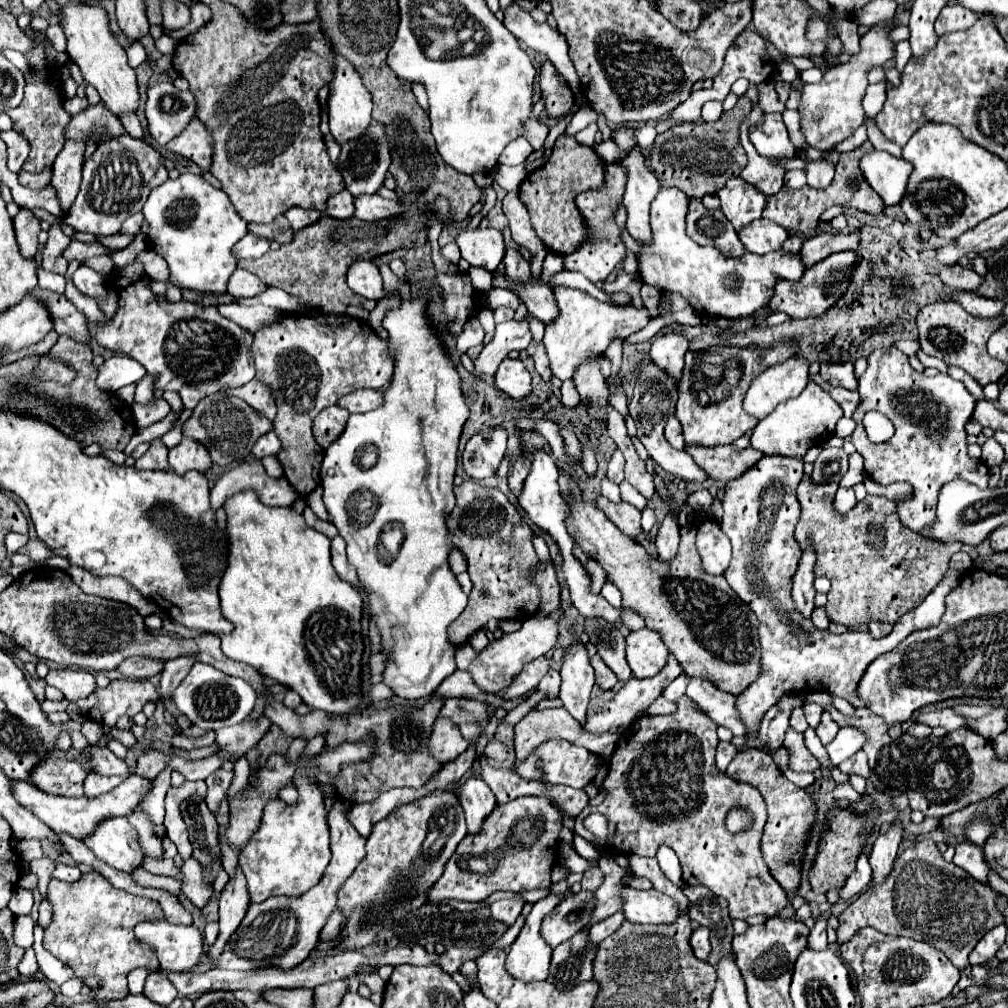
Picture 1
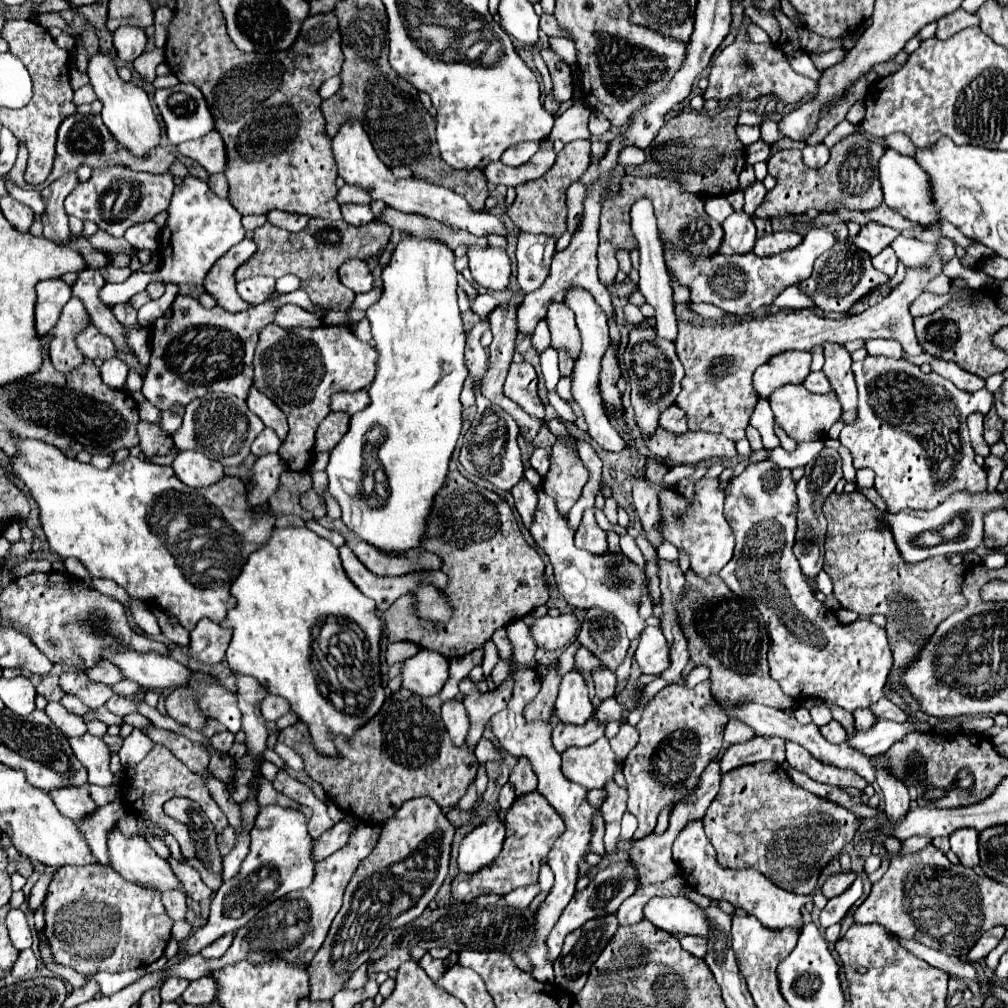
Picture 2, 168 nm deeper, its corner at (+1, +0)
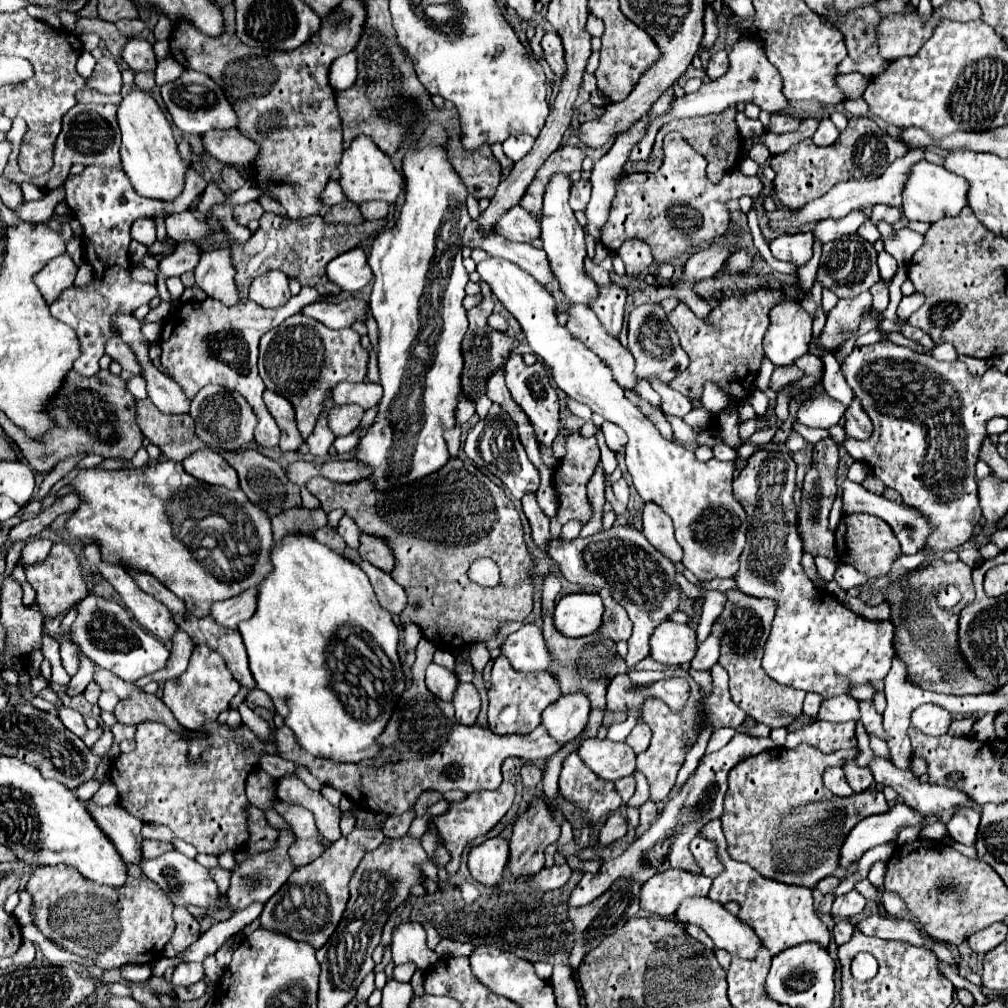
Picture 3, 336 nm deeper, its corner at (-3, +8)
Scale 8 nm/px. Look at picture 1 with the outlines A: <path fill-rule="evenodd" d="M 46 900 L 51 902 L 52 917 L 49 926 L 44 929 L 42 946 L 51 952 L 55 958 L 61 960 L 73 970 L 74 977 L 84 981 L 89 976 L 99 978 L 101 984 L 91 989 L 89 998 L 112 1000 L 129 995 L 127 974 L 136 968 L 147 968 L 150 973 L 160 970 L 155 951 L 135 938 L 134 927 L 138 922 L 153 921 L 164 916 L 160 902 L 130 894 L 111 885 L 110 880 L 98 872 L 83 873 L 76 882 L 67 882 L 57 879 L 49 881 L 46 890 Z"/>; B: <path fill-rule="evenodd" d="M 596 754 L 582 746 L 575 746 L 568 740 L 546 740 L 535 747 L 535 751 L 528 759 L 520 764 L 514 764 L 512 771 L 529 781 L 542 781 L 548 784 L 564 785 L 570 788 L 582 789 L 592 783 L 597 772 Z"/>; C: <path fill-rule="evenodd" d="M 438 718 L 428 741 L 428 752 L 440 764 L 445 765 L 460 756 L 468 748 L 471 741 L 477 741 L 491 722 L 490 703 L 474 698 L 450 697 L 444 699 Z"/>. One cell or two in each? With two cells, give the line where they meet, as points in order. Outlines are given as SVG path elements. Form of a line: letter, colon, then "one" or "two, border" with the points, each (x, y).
A: one
B: one
C: two, border (438, 718), (446, 717), (460, 731), (460, 734), (470, 742)

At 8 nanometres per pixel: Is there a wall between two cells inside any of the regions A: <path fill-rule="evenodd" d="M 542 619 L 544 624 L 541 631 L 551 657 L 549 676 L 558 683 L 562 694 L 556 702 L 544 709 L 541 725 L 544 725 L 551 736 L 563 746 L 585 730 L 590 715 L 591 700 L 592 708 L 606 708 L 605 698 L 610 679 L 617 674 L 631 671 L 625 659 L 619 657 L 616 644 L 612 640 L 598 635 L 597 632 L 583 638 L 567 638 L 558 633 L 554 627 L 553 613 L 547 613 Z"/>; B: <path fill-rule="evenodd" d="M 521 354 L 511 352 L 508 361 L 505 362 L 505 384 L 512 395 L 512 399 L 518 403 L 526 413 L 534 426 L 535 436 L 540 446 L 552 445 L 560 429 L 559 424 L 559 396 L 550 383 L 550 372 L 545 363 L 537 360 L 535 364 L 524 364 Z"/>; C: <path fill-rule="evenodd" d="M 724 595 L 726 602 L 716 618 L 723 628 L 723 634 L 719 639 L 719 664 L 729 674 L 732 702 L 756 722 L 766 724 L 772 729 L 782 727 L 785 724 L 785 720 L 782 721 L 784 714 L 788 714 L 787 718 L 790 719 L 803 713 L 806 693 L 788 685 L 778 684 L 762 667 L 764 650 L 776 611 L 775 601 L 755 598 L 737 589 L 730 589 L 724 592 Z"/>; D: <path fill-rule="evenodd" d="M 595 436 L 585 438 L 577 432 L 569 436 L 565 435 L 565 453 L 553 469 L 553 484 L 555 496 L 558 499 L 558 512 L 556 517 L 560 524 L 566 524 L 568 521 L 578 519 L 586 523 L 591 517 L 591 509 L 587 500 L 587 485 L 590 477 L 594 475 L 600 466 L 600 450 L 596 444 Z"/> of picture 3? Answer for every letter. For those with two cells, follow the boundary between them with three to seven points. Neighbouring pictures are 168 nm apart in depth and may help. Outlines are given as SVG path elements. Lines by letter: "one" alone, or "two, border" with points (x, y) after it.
A: two, border (562, 694), (580, 689), (590, 700)
B: one
C: one
D: one

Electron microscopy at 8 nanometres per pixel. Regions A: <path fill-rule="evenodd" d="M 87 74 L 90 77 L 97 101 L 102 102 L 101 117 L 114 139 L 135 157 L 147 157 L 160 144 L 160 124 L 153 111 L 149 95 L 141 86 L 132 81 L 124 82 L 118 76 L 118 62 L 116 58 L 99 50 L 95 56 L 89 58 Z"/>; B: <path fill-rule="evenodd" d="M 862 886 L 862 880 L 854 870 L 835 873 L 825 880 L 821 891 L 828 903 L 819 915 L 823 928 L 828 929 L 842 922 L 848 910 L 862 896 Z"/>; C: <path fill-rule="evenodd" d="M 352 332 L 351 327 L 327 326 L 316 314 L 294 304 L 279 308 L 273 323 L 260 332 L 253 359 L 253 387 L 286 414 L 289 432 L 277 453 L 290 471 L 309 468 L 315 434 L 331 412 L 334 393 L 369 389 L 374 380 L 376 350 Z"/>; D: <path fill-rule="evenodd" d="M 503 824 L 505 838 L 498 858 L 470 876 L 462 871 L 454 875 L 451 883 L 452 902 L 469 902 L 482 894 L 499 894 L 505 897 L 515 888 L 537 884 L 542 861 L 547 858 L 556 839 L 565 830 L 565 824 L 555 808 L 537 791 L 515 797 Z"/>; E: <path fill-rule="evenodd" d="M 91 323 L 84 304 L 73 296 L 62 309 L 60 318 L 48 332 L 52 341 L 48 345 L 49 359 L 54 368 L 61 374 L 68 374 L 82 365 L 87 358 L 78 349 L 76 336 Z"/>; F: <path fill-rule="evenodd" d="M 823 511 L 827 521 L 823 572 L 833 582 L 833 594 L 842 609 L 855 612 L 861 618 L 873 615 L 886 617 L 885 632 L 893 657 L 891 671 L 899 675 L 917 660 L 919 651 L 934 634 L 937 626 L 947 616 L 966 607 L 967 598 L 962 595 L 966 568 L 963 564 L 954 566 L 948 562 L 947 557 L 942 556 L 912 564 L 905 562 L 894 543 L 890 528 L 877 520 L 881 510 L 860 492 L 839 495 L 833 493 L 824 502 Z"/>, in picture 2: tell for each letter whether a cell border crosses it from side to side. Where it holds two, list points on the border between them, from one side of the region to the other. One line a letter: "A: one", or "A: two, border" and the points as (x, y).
A: one
B: two, border (858, 876), (844, 891), (828, 900)
C: two, border (273, 323), (288, 328), (296, 326), (313, 328), (325, 325)
D: one
E: one
F: one

